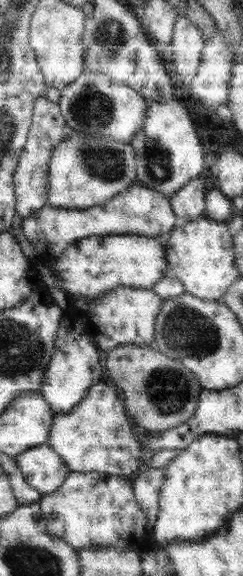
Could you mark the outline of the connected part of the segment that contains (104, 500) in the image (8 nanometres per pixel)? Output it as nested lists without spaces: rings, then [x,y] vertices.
[[[70,471],[65,483],[52,494],[42,494],[38,503],[44,513],[48,531],[68,543],[76,552],[80,549],[112,546],[120,550],[127,548],[142,555],[152,549],[152,526],[148,524],[146,513],[142,512],[136,502],[132,485],[122,477],[103,472]]]

